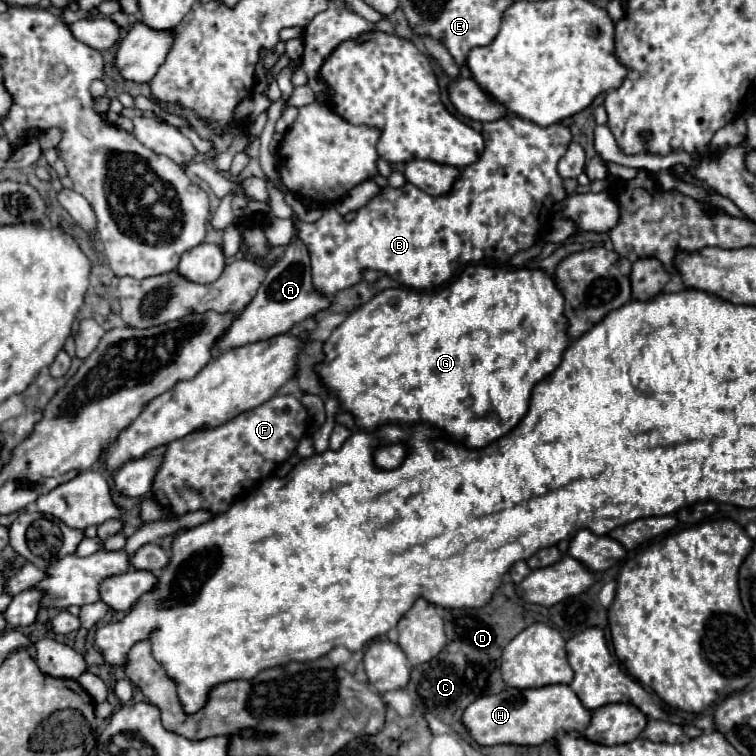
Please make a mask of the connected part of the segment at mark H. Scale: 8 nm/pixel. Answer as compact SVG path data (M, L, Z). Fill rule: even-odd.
M546 685L540 689L506 689L498 695L478 697L472 705L468 705L462 713L462 725L470 733L470 737L484 747L494 745L542 745L548 739L554 739L560 733L582 733L590 723L590 711L584 709L576 693L568 685Z

